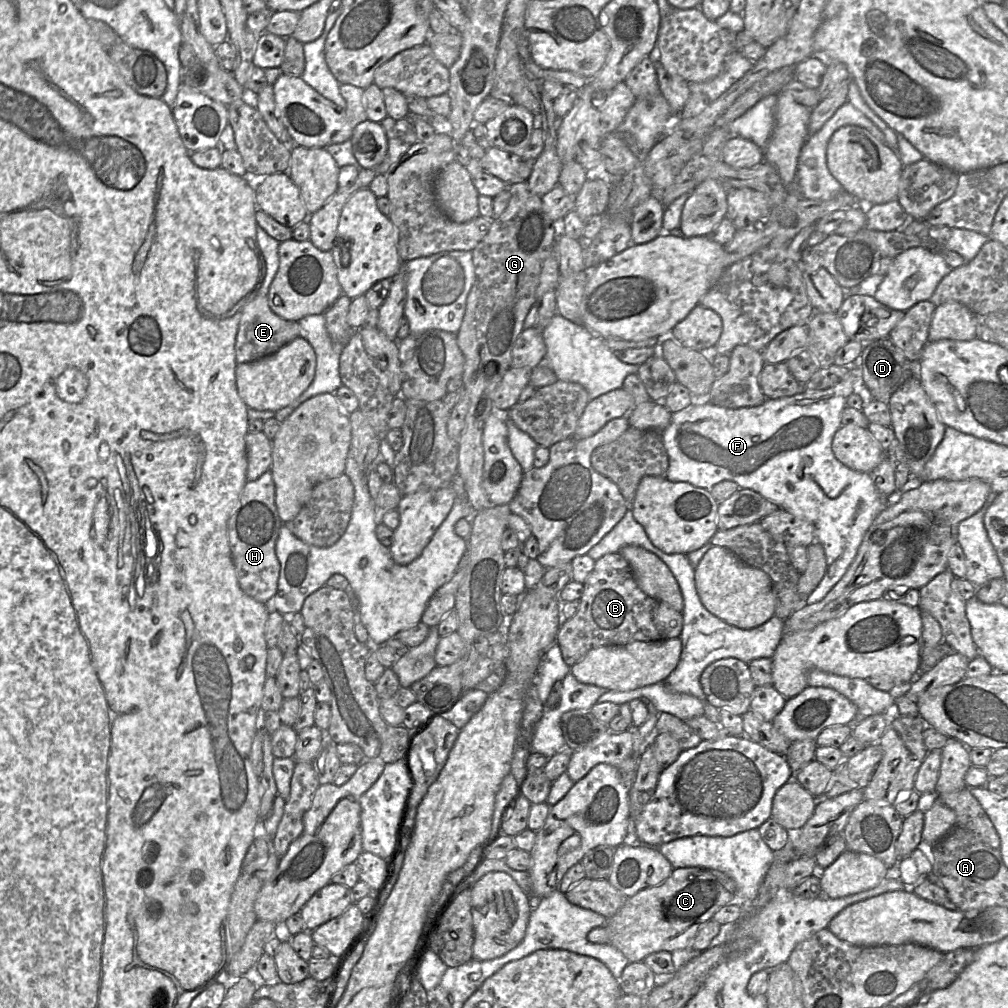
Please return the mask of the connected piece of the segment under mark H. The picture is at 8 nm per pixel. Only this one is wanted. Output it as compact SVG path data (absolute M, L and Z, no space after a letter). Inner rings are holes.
M271 470L244 485L237 507L228 520L228 540L236 577L242 591L266 604L276 593L280 564L275 545L283 521L275 504L275 485Z

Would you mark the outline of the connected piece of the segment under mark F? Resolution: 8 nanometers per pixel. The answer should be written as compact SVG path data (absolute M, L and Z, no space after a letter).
M858 361L851 365L851 370L848 377L845 377L837 385L818 391L803 391L794 396L784 397L780 399L766 399L761 405L755 407L730 409L716 406L709 402L695 401L690 407L682 409L681 411L672 413L671 422L665 428L662 434L663 445L668 453L669 466L666 478L671 482L688 482L693 486L710 490L715 484L729 480L734 481L739 487L752 489L768 500L774 502L779 509L786 510L795 516L806 520L813 524L815 528L815 542L819 542L825 551L827 569L825 575L817 588L806 599L806 605L812 605L823 600L830 590L840 581L844 576L852 562L854 561L858 549L864 539L866 532L869 530L871 524L879 513L886 507L890 501L885 501L878 490L876 489L871 473L859 472L852 470L841 463L834 455L832 450L832 440L837 430L842 426L841 414L847 406L847 398L854 392L862 388L862 372L858 368Z

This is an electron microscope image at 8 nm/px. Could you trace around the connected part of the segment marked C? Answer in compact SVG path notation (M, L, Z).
M697 867L673 869L670 876L661 884L645 888L627 899L626 903L611 918L605 926L593 928L588 932L588 941L596 944L609 944L620 950L629 962L643 961L648 955L668 951L685 953L690 951L690 945L699 928L723 906L737 899L737 886L726 874Z

